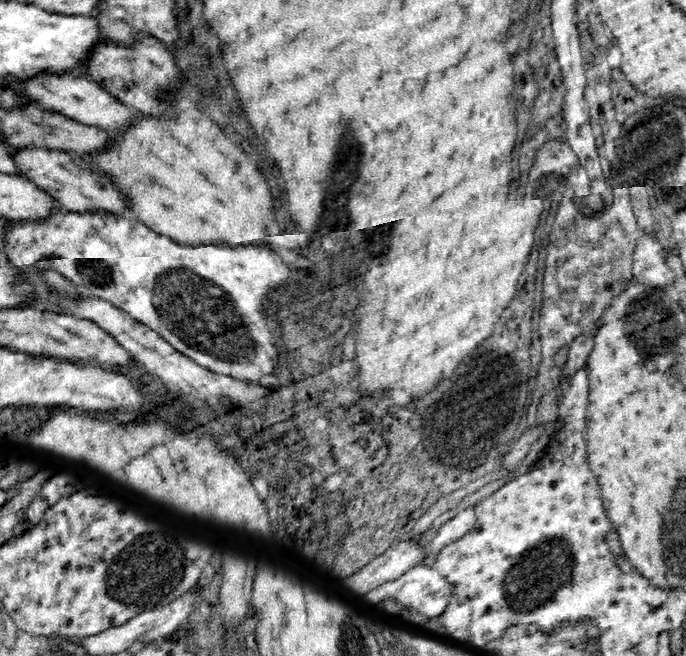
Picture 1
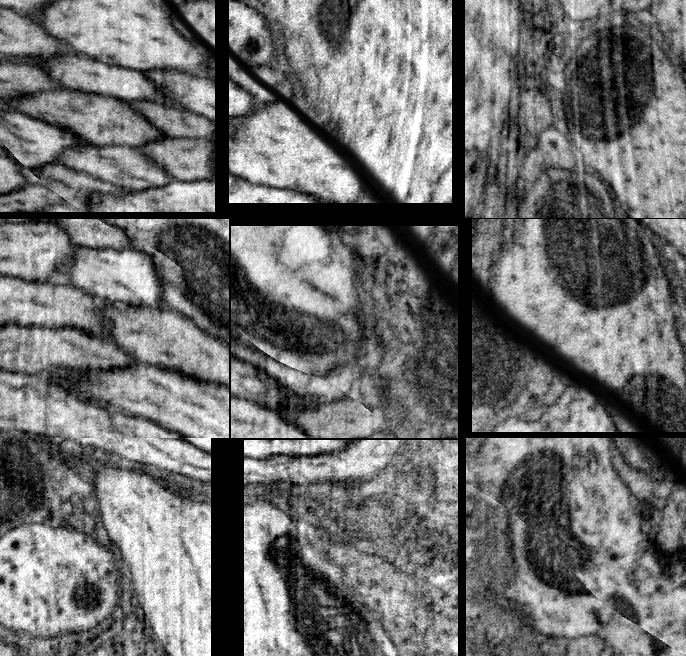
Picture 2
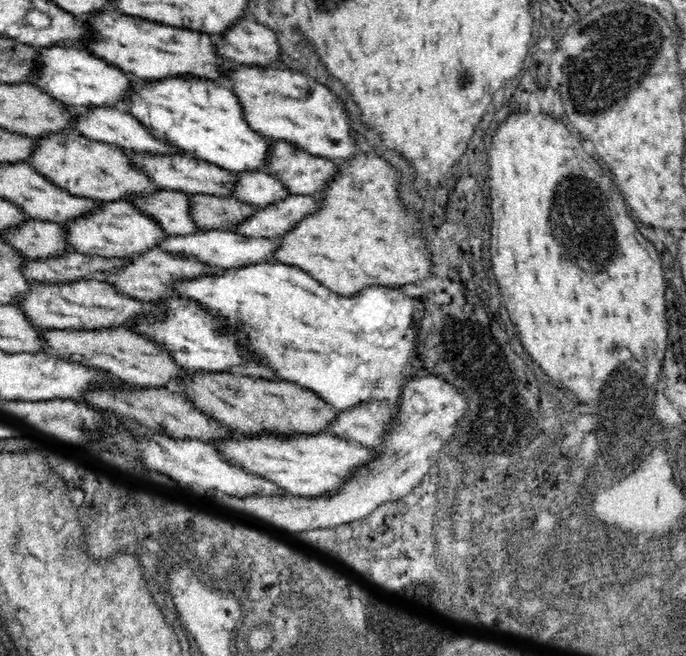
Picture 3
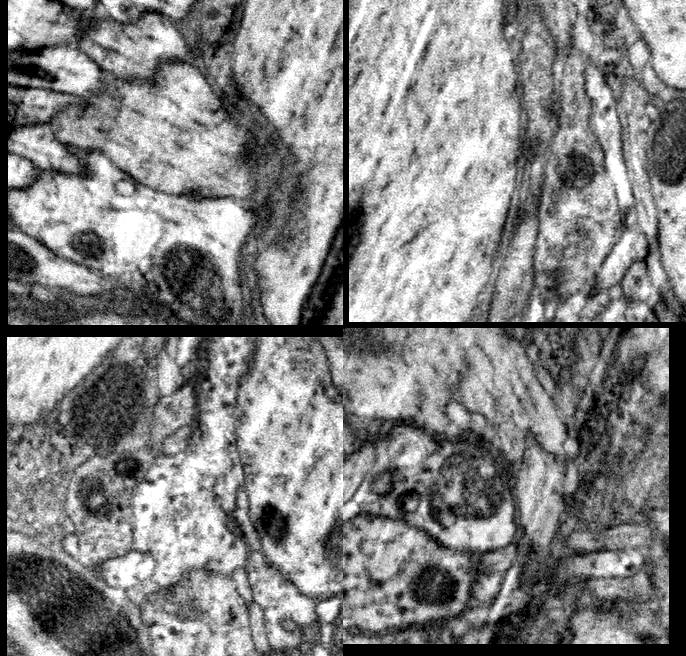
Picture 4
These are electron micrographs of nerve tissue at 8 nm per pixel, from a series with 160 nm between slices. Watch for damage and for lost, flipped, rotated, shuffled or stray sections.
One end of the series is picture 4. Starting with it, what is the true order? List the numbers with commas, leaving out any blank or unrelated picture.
4, 1, 2, 3

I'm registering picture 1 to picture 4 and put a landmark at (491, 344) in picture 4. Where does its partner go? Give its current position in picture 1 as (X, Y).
(174, 377)

